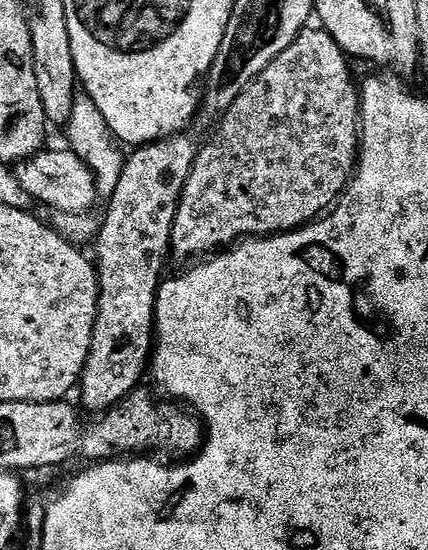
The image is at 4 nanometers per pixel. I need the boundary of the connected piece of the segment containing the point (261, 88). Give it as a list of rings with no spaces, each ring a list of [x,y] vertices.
[[[309,26],[298,34],[298,38],[294,38],[294,42],[290,42],[290,46],[286,46],[286,50],[282,50],[282,54],[278,54],[278,58],[274,58],[274,62],[270,62],[270,66],[266,66],[266,70],[262,70],[262,74],[258,74],[249,82],[246,90],[242,90],[242,94],[238,94],[234,106],[219,117],[220,129],[217,130],[216,137],[196,153],[196,161],[190,170],[190,178],[182,190],[182,198],[178,202],[172,227],[170,252],[173,257],[177,256],[180,260],[186,259],[187,256],[200,258],[249,238],[292,232],[295,228],[303,228],[305,224],[311,224],[312,221],[320,219],[335,205],[351,182],[360,155],[360,89],[358,80],[352,77],[352,68],[348,64],[351,64],[349,57],[344,55],[344,51],[330,33],[319,26]]]

